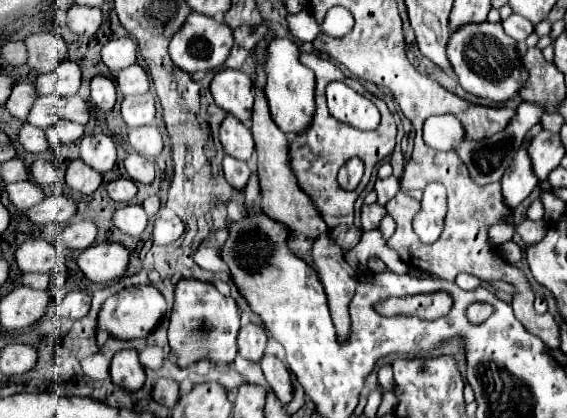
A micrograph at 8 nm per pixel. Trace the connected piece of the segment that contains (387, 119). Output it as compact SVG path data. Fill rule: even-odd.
M301 53L299 55L299 61L313 69L315 77L317 77L317 87L315 87L315 95L317 95L317 113L315 113L315 119L313 119L313 125L309 127L307 133L303 135L297 135L295 141L291 141L291 167L297 175L297 181L299 181L299 187L311 197L311 201L315 203L317 211L321 213L321 217L325 219L325 223L329 227L335 227L335 225L347 225L347 223L353 223L353 205L359 197L359 193L365 189L365 185L369 183L369 177L371 177L371 171L373 167L385 159L387 155L393 153L393 147L395 147L395 133L397 133L397 127L395 127L395 119L391 115L391 111L387 109L387 105L371 95L357 79L351 79L351 77L345 77L345 73L333 65L331 61L323 59L321 55L317 53ZM331 81L343 81L347 83L349 87L353 87L357 93L365 95L367 99L371 99L379 113L381 113L381 123L377 129L373 131L363 131L363 129L357 129L357 127L351 127L347 123L341 123L337 121L335 117L329 115L329 109L327 109L327 101L325 101L325 87L331 83ZM351 157L359 157L363 163L365 163L365 175L359 183L359 187L355 191L345 191L339 187L337 183L337 171L345 165L347 159Z

